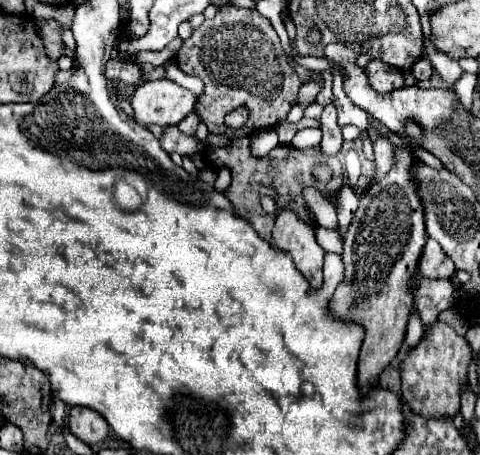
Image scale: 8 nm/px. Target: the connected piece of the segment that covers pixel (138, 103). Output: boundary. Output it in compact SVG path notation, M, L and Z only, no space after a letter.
M170 79L142 83L130 101L134 121L140 125L178 125L188 113L194 111L196 95Z

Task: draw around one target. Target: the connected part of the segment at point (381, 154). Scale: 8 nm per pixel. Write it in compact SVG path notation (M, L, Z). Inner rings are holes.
M376 139L374 141L374 159L376 159L374 179L382 179L390 171L392 155L394 155L394 145L388 139Z

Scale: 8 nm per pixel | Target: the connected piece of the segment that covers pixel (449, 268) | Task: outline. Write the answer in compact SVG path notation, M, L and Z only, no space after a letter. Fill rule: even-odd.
M428 239L418 261L418 273L430 279L450 279L456 267L434 239Z

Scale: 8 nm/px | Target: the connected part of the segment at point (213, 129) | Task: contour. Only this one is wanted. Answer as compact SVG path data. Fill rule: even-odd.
M226 5L218 9L216 17L212 21L204 21L202 27L198 27L188 41L184 41L180 53L178 53L178 67L188 73L188 75L198 75L206 89L204 95L200 97L198 111L200 117L206 121L208 131L214 135L220 135L220 113L230 113L242 105L250 109L250 119L242 127L242 135L250 135L258 129L268 129L278 125L280 121L286 119L290 107L296 103L296 93L302 85L300 77L294 73L294 69L286 61L286 53L280 45L280 39L272 27L272 23L262 17L258 11L250 9L240 9L236 5Z

